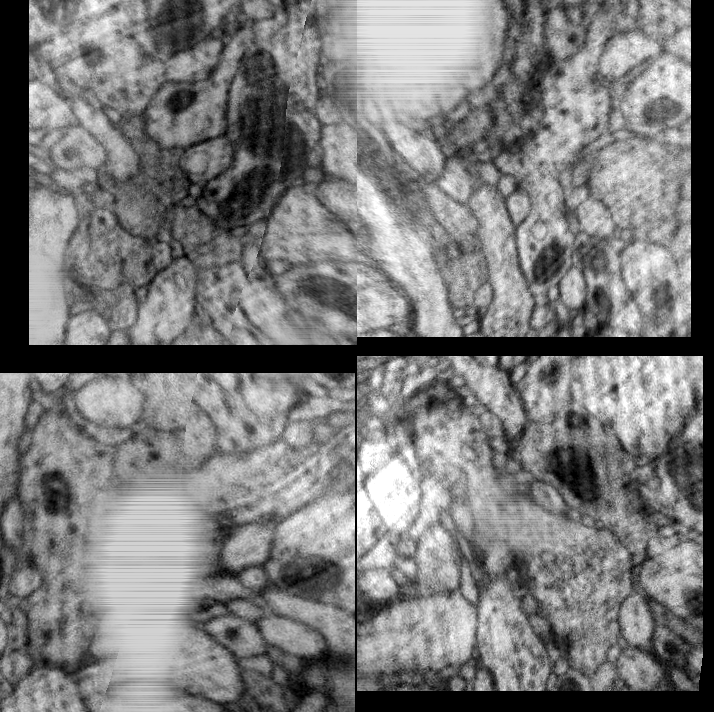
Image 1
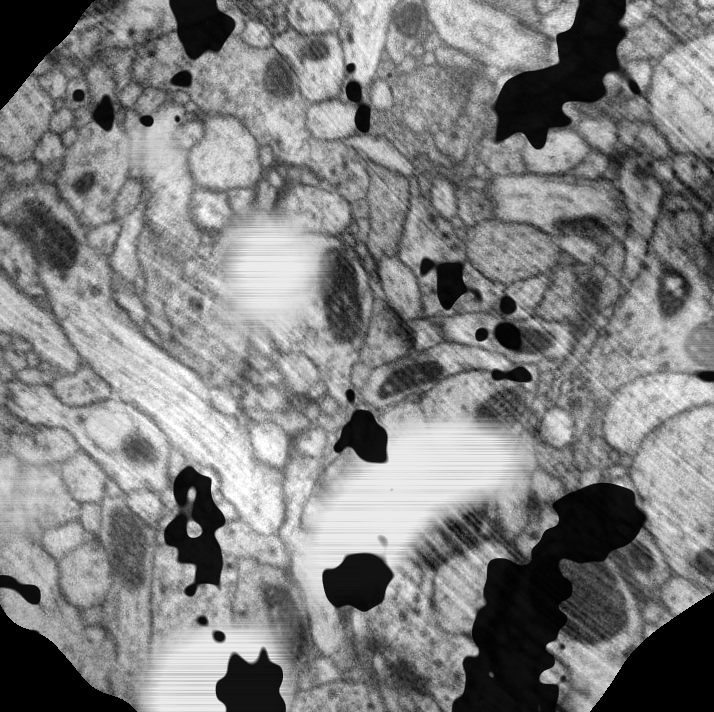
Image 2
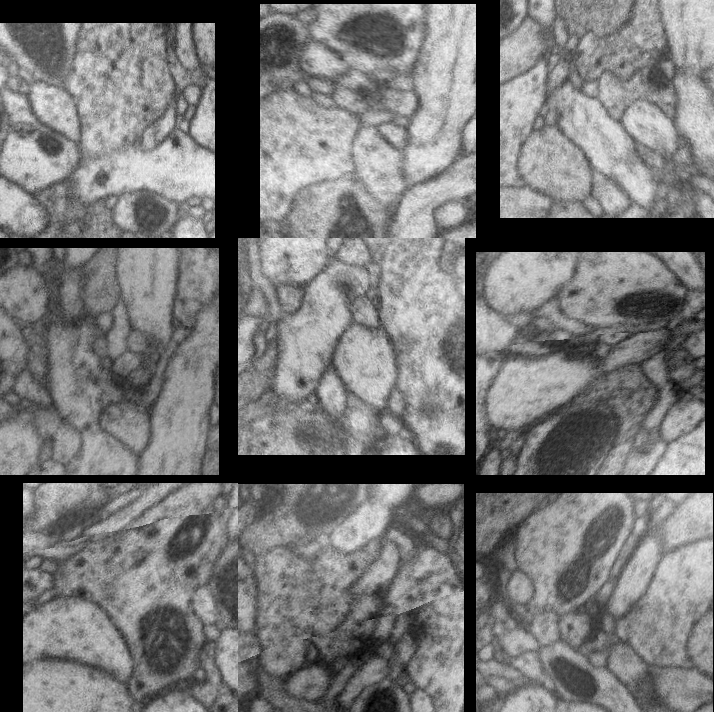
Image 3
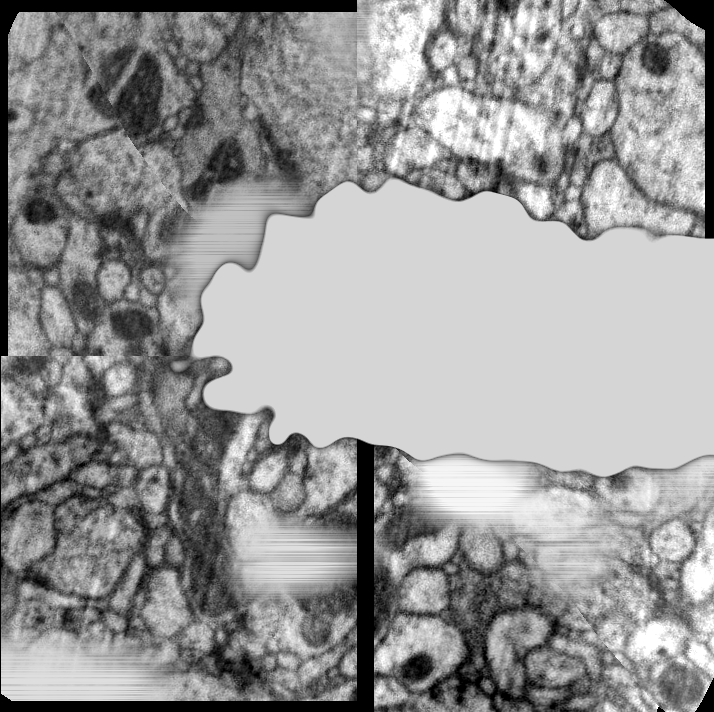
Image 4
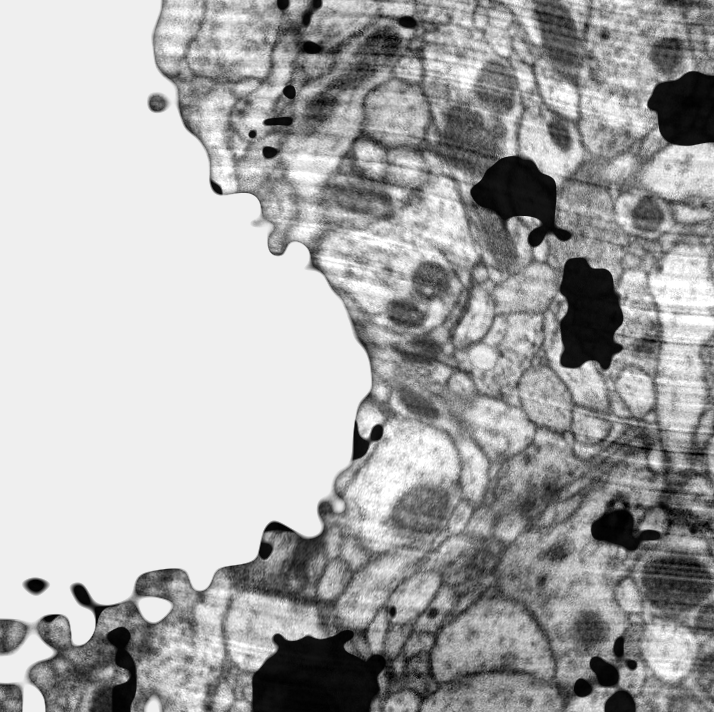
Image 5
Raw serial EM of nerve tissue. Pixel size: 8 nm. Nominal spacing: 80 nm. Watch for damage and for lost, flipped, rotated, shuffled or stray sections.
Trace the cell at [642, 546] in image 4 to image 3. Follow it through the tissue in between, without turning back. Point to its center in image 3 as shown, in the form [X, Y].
[651, 84]

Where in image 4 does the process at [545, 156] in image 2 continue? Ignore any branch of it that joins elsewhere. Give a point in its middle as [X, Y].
[673, 542]

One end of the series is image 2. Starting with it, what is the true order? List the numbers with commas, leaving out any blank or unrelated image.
2, 3, 5, 1, 4

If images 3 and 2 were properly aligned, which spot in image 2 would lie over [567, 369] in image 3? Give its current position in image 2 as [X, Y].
[490, 541]

